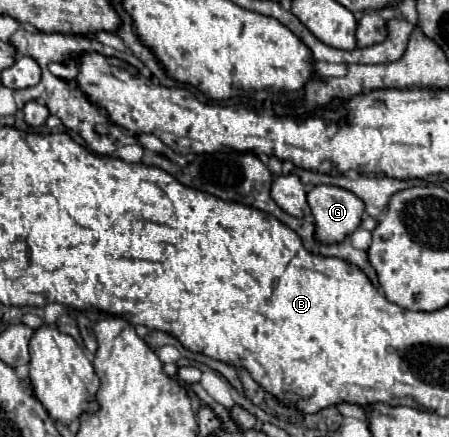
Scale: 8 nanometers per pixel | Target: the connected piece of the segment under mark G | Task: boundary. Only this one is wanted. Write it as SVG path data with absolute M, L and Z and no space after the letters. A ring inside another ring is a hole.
M319 184L307 194L315 216L315 236L321 242L339 242L359 228L365 204L343 188Z

